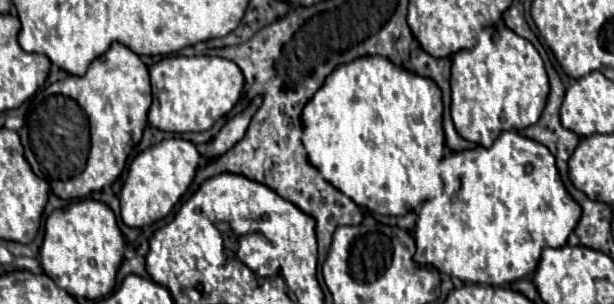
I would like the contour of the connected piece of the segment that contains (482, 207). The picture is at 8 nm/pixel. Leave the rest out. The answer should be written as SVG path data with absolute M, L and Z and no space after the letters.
M501 132L491 148L447 154L447 158L441 160L441 178L443 194L447 198L423 204L415 224L417 252L413 260L421 266L433 266L439 272L457 276L463 282L501 286L531 276L543 248L565 246L567 236L581 218L581 206L565 190L553 154L543 144L529 140L519 132Z

